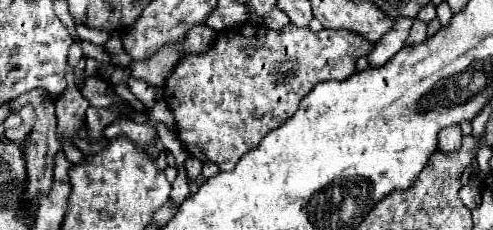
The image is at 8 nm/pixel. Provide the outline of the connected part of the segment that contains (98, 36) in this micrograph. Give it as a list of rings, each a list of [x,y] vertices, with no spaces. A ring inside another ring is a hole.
[[[76,25],[76,31],[78,31],[80,39],[90,41],[90,43],[94,43],[94,45],[106,45],[106,41],[110,39],[110,33],[108,33],[108,31],[88,29],[88,27],[84,27],[84,25]]]

